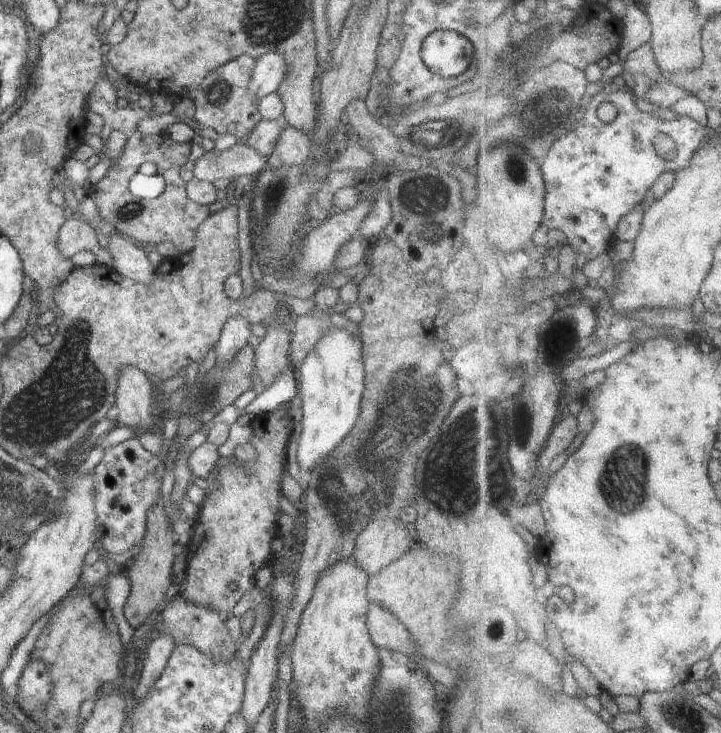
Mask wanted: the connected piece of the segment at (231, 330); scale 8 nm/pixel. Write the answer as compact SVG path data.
M240 314L226 321L226 324L222 326L219 340L216 343L215 366L222 368L222 366L232 364L234 356L238 354L238 350L248 343L248 338L251 335L250 329L251 325Z

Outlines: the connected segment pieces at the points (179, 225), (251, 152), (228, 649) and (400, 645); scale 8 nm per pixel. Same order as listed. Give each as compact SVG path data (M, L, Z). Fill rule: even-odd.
M133 131L127 137L122 156L107 170L105 176L87 189L87 194L95 202L100 220L95 226L99 231L111 229L123 237L140 245L171 242L180 254L190 252L194 246L196 228L208 218L208 206L192 202L186 194L186 183L180 176L182 165L188 162L191 142L178 143L168 136L150 134L143 136L140 131ZM152 163L165 182L165 191L154 199L142 199L130 192L128 185L132 176L139 172L141 164Z
M239 141L226 150L206 151L196 160L193 176L202 182L214 184L216 180L234 180L240 176L254 179L260 172L269 168L267 158L258 150L248 148L244 141Z
M180 593L162 605L158 630L170 634L175 644L194 646L202 654L212 654L212 656L223 658L226 662L234 656L239 646L239 642L235 642L230 636L226 622L220 618L216 610L200 606L200 604L192 604Z
M370 604L368 608L368 630L372 636L372 642L378 648L402 652L406 656L414 654L414 642L408 634L408 630L400 624L396 616L392 616L388 610L384 610L378 604Z

